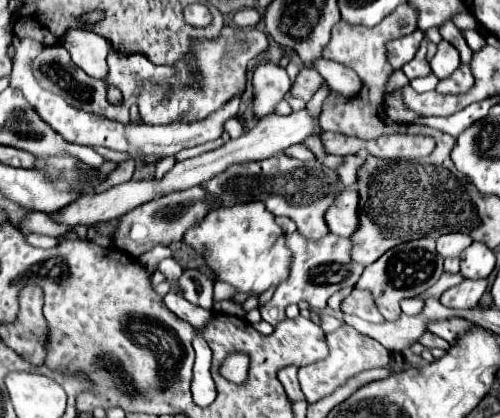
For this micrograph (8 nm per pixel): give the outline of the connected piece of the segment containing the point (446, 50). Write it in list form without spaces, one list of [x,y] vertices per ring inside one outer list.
[[[442,40],[442,42],[438,44],[438,52],[436,52],[436,56],[434,56],[432,62],[430,62],[432,72],[442,80],[442,78],[450,76],[454,70],[458,70],[458,66],[460,66],[458,50],[456,50],[450,42]]]

